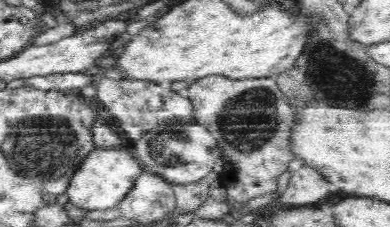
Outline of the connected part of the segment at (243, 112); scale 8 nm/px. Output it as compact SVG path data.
M212 74L211 76L199 77L194 81L190 82L190 86L183 90L182 95L184 97L190 97L196 106L196 121L199 125L204 125L212 132L212 135L216 138L217 147L223 151L222 161L223 172L220 176L220 181L223 186L226 188L226 193L228 197L238 201L238 202L247 202L254 197L263 195L264 193L272 193L276 191L278 187L278 177L288 169L290 161L295 158L294 148L292 148L292 135L294 135L295 126L300 123L300 112L296 108L293 108L290 105L290 102L284 96L284 93L280 91L280 86L277 84L276 76L270 77L243 77L243 78L231 78L224 77L220 74Z

